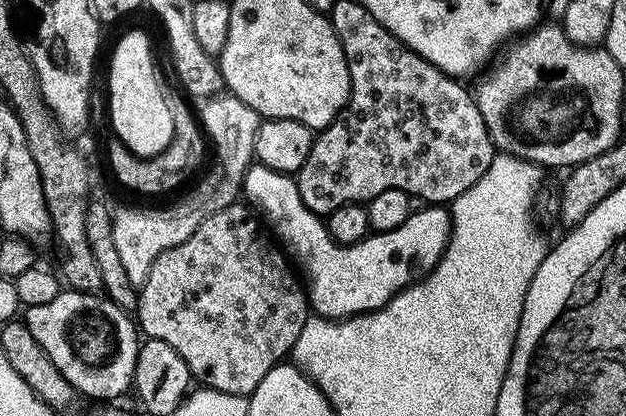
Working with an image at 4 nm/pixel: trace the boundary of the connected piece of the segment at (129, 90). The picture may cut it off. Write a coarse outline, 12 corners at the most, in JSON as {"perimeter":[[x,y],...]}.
{"perimeter":[[145,33],[109,61],[112,136],[137,157],[171,143],[173,116]]}

